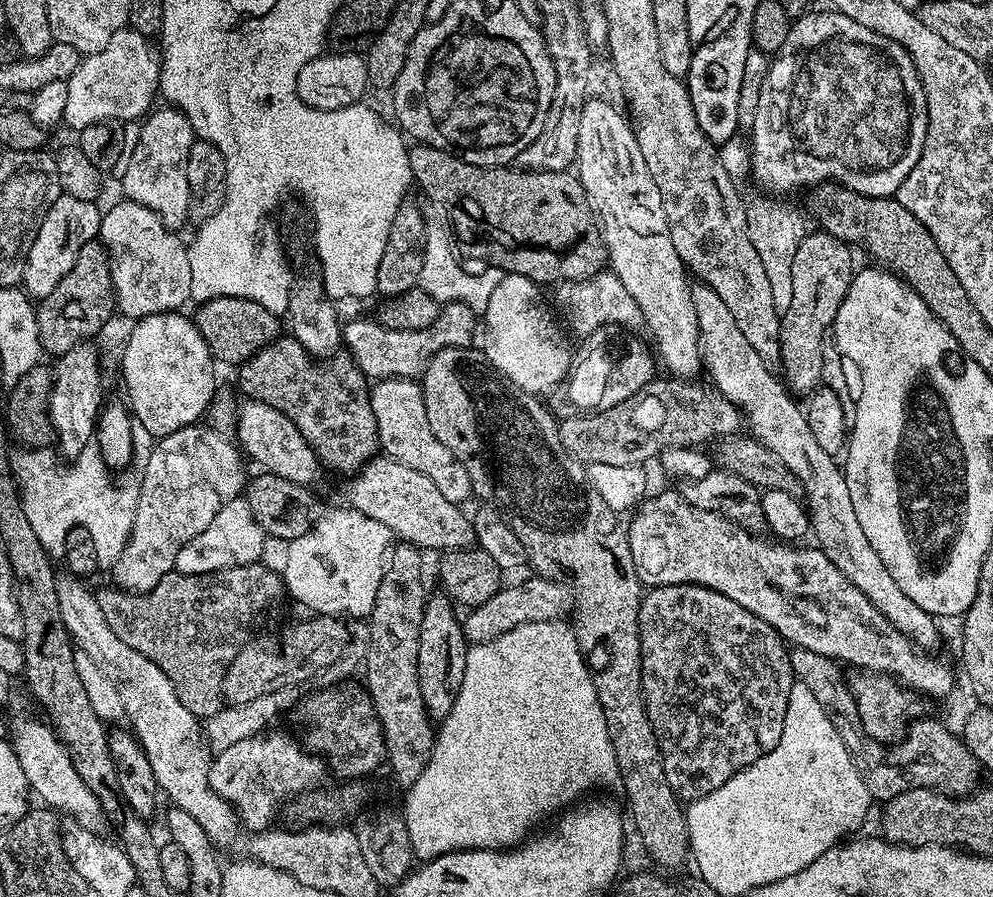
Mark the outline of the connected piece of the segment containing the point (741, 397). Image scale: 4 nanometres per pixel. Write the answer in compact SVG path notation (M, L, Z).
M699 282L691 285L692 301L698 318L700 331L700 358L703 371L708 372L711 387L718 389L727 400L734 402L744 414L746 428L749 433L766 450L778 454L782 462L786 462L790 474L798 478L803 499L808 499L806 511L810 521L810 532L820 551L878 606L878 610L906 638L924 650L932 650L940 640L940 632L936 629L937 617L931 616L922 606L914 606L902 590L898 590L898 582L890 578L890 570L878 558L874 546L866 538L862 526L858 523L858 514L854 514L854 502L850 498L850 490L846 487L844 469L833 453L822 450L814 434L810 430L808 420L804 416L804 408L796 405L797 401L785 388L781 379L773 369L746 342L742 330L734 322L730 309L710 290L710 286Z

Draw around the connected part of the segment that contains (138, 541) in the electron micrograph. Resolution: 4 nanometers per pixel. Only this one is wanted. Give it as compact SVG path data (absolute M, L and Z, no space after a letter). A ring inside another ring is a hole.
M199 423L190 425L189 428L174 430L174 434L161 436L153 443L152 451L143 461L144 477L138 480L139 492L137 494L137 508L133 516L133 526L125 549L115 565L110 569L115 587L123 588L126 592L149 592L166 578L166 574L174 571L178 550L202 534L206 526L210 526L214 514L226 502L237 499L246 484L242 452L239 447L223 431L217 431L212 426L200 428Z

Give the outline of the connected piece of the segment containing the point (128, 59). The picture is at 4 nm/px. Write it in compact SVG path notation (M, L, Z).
M125 26L114 34L114 38L110 38L110 42L106 42L106 46L102 46L102 50L87 53L81 59L78 70L74 70L67 80L63 123L69 124L73 133L78 134L86 126L95 124L139 121L153 107L152 99L157 99L160 91L162 52L152 43L149 37L135 28Z

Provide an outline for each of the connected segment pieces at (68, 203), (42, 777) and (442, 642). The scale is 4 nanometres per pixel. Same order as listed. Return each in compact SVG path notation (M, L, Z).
M63 194L57 198L54 206L50 206L35 238L28 245L28 255L24 258L22 288L33 301L44 300L46 294L50 294L50 290L54 290L54 286L58 286L58 282L62 282L62 278L70 274L78 258L78 250L99 237L102 212L96 207L93 201Z
M28 720L25 724L16 724L12 728L10 743L18 758L18 766L22 766L22 774L26 774L26 782L41 805L47 806L57 813L65 812L77 820L79 827L84 830L99 829L99 824L105 823L104 811L100 809L100 800L78 778L78 770L74 770L74 762L68 756L60 739L47 723L35 724Z
M429 595L424 602L424 613L418 634L418 686L422 690L422 702L428 719L443 722L453 715L452 707L458 704L458 690L465 687L466 658L469 643L464 639L461 617L447 595Z

